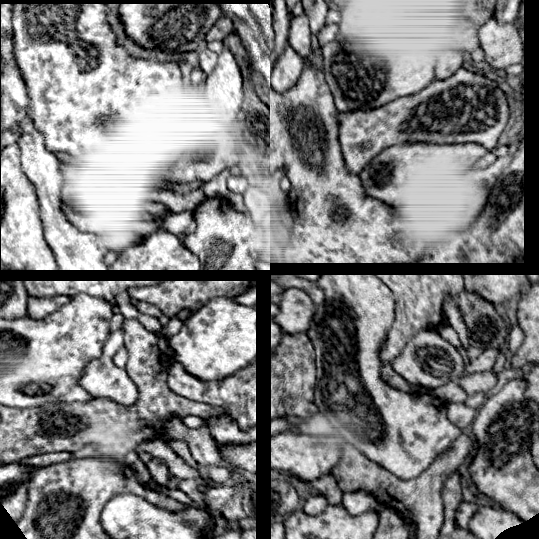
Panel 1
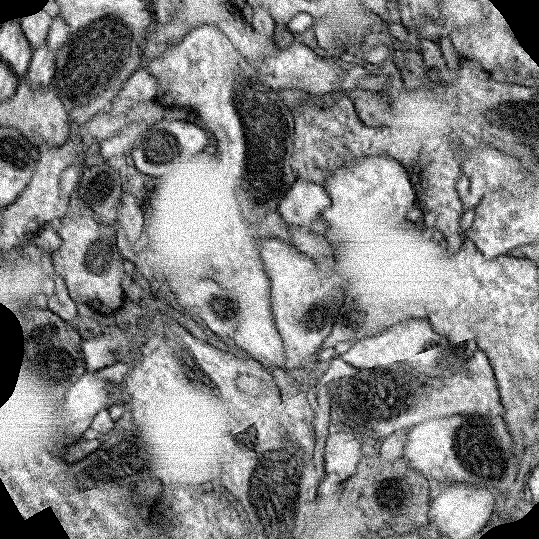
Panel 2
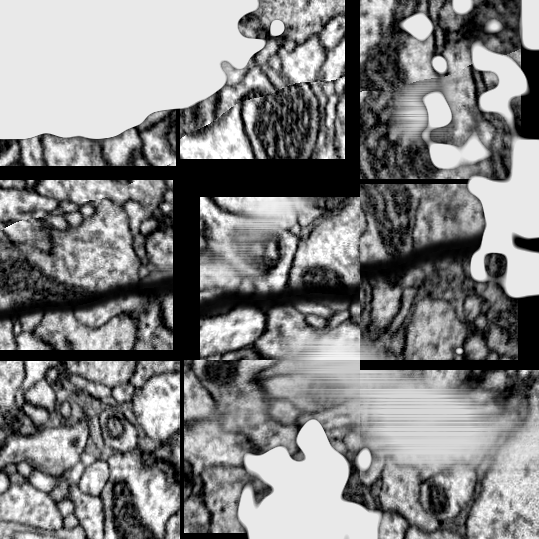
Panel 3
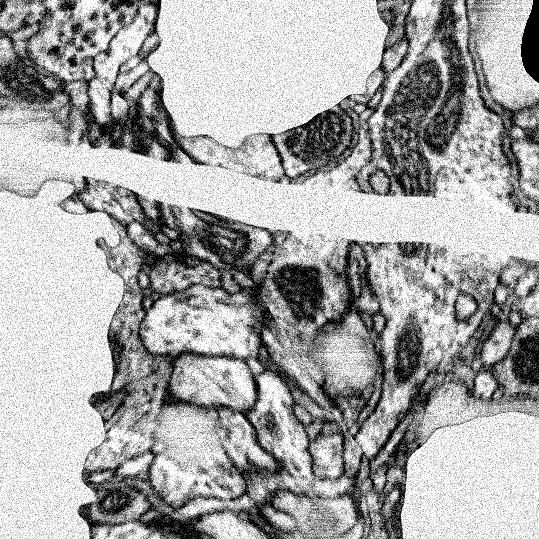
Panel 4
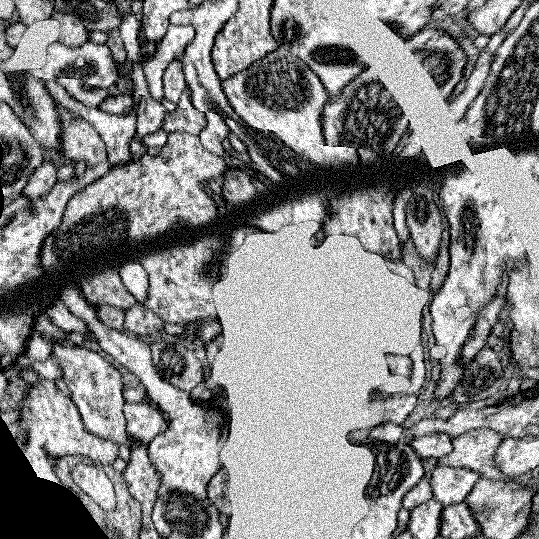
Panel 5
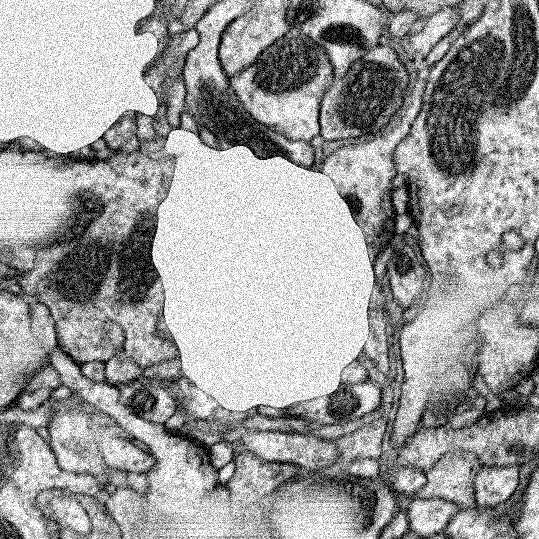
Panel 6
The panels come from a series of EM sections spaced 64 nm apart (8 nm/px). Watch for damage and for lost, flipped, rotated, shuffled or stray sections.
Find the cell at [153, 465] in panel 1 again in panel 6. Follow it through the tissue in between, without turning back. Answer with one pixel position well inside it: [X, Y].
[45, 379]

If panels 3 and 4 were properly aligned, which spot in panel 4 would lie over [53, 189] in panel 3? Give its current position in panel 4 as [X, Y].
[90, 199]

